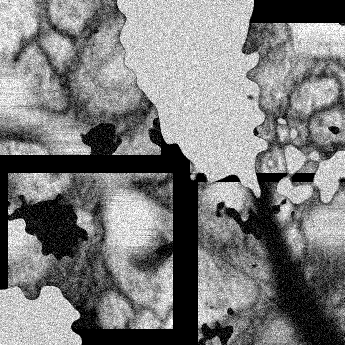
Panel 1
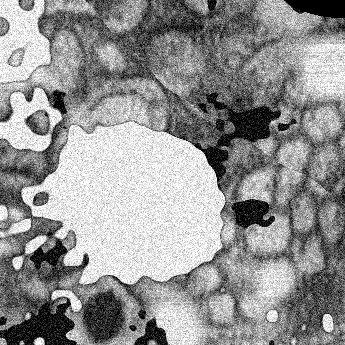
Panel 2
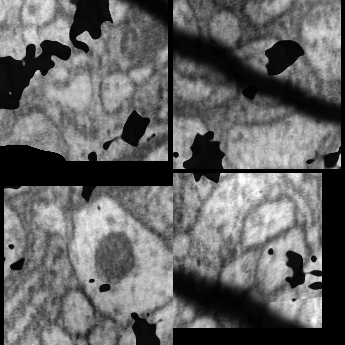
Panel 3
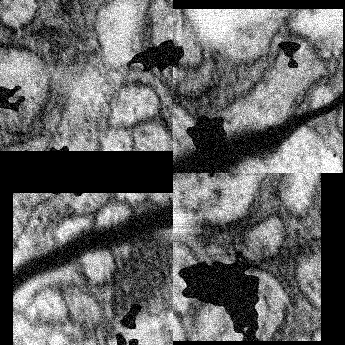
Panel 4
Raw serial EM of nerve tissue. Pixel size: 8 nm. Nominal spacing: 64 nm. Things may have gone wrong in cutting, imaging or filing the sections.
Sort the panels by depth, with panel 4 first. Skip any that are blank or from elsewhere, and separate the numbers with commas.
4, 1, 3, 2

